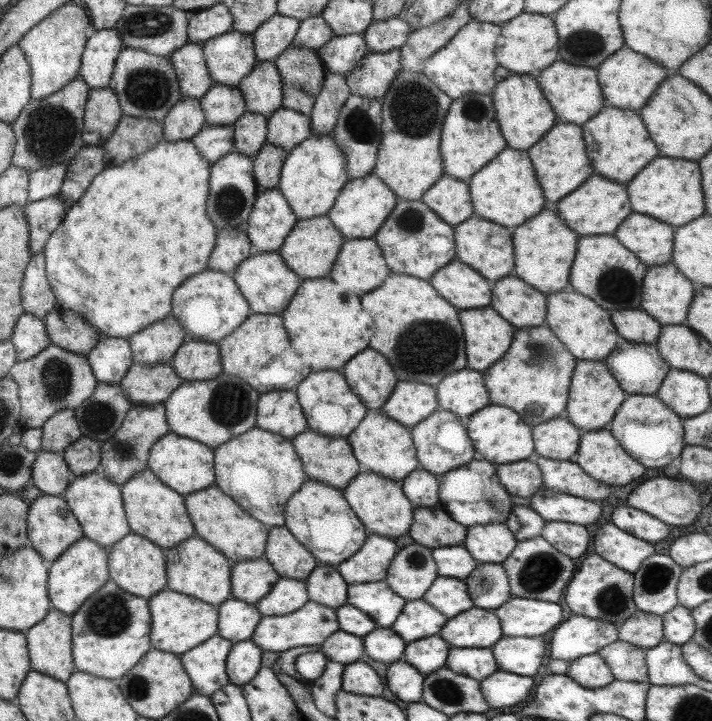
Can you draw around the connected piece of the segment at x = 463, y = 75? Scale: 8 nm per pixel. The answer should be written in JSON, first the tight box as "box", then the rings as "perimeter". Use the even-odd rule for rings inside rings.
{"box":[422,19,500,101],"perimeter":[[[470,19],[457,30],[445,46],[435,54],[429,55],[429,58],[423,59],[422,75],[445,93],[451,101],[472,92],[490,95],[496,85],[493,73],[498,65],[495,60],[495,41],[499,33],[500,25]]]}

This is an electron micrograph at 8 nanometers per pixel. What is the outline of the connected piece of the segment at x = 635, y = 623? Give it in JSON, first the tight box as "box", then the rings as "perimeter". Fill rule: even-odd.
{"box":[618,609,662,649],"perimeter":[[[635,609],[618,628],[618,640],[642,649],[657,646],[662,639],[662,618]]]}

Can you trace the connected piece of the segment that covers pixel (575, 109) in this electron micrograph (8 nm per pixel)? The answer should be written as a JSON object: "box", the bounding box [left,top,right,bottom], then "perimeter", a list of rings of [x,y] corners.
{"box":[534,60,606,126],"perimeter":[[[557,60],[546,66],[534,77],[540,90],[543,91],[543,96],[547,99],[551,109],[553,109],[558,122],[573,123],[581,126],[606,106],[605,99],[601,94],[601,87],[597,82],[595,69],[575,66]]]}

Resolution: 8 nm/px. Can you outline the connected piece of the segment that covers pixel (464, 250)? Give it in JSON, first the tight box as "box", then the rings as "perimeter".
{"box":[452,214,514,280],"perimeter":[[[473,214],[452,227],[455,253],[454,259],[477,270],[487,280],[499,280],[513,273],[514,252],[511,229],[499,226]]]}

